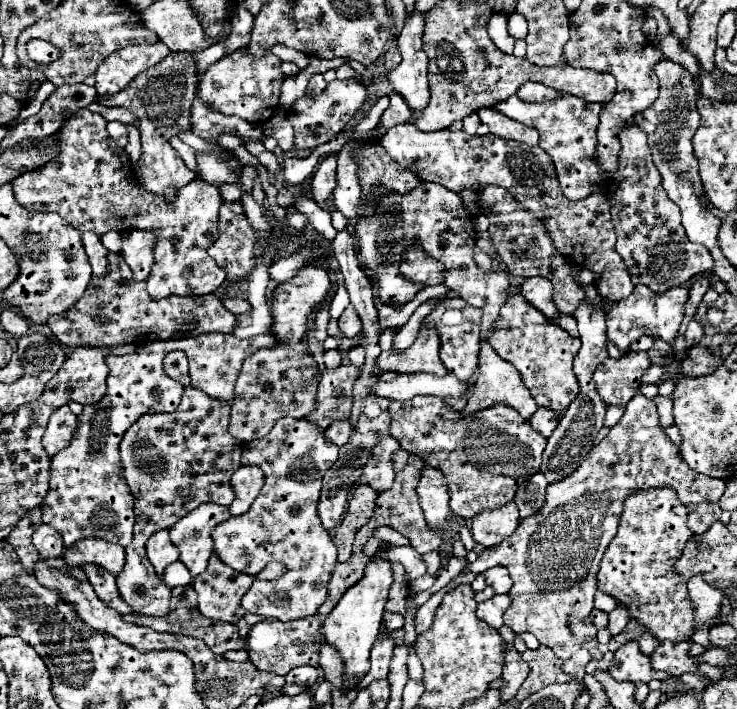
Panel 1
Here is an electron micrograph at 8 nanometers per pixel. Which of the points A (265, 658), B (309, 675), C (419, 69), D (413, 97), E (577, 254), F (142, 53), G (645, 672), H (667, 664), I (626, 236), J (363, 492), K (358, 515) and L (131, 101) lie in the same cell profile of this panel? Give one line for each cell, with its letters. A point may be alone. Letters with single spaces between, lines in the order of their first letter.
A
B
C D
E
F
G
H
I
J K
L

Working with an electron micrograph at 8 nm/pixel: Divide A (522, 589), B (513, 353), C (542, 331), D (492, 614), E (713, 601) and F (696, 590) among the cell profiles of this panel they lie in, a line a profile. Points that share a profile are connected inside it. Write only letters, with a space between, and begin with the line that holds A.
A
B C
D
E F

